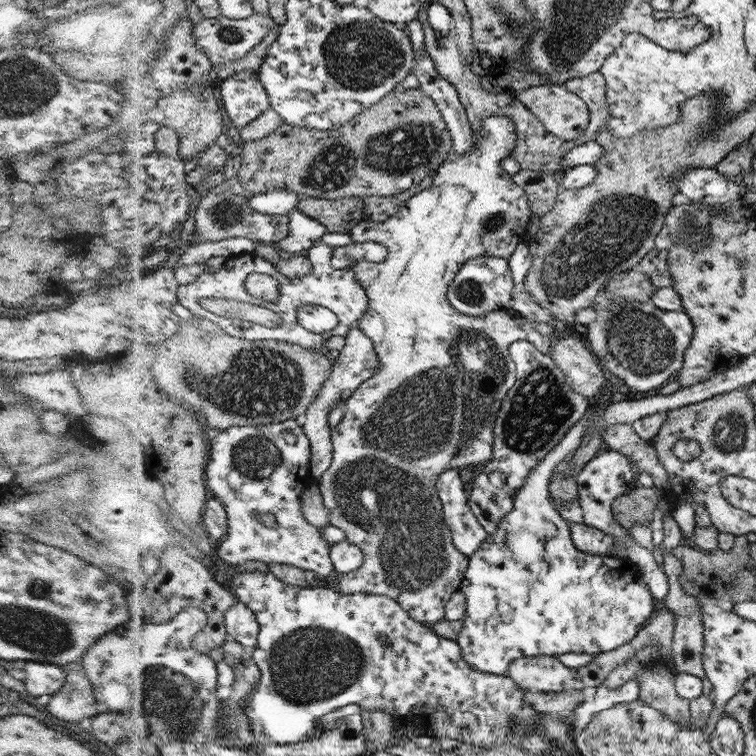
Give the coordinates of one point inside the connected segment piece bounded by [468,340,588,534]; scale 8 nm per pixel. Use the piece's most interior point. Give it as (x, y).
(540, 407)

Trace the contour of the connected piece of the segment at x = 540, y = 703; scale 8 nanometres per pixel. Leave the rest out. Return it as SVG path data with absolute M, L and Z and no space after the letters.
M584 689L566 693L525 690L523 699L540 713L552 714L557 712L560 714L561 720L564 721L567 717L572 716L577 703L581 702L583 692Z

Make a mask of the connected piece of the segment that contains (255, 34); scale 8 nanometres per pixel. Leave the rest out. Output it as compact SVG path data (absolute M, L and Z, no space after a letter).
M256 13L246 19L220 16L214 20L206 18L202 22L198 22L194 28L194 35L198 39L198 45L204 49L204 53L213 59L215 66L224 64L228 60L237 61L248 56L270 34L270 30L274 30L277 26L278 21L274 20L272 14L268 15L268 13L265 15Z

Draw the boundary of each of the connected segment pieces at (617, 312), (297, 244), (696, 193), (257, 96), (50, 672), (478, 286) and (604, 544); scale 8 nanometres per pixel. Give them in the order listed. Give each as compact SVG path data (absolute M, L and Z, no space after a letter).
M599 298L592 306L597 313L596 319L588 324L588 329L583 332L590 350L609 374L609 381L613 390L627 400L642 399L649 393L655 393L659 387L668 384L670 376L676 376L676 372L683 368L682 356L690 348L694 340L694 323L691 318L682 311L660 310L650 302L629 302L626 300L607 300Z
M298 208L291 214L290 236L276 243L275 246L292 254L311 253L319 244L329 228L321 221L304 214Z
M689 168L679 176L675 185L680 194L685 194L694 204L726 204L730 200L742 199L747 192L715 168Z
M240 72L219 84L226 111L239 130L273 108L268 89L260 80L259 72Z
M25 661L26 679L24 684L26 690L32 696L42 696L42 694L56 694L66 682L67 674L63 667L49 662Z
M481 256L471 258L465 262L463 268L456 273L451 285L448 286L448 298L451 305L462 314L478 317L488 312L500 311L500 308L510 308L512 300L512 288L514 288L513 276L508 272L506 258L496 256Z
M574 522L570 524L570 528L576 548L586 554L612 555L615 548L623 550L611 535L596 527Z

